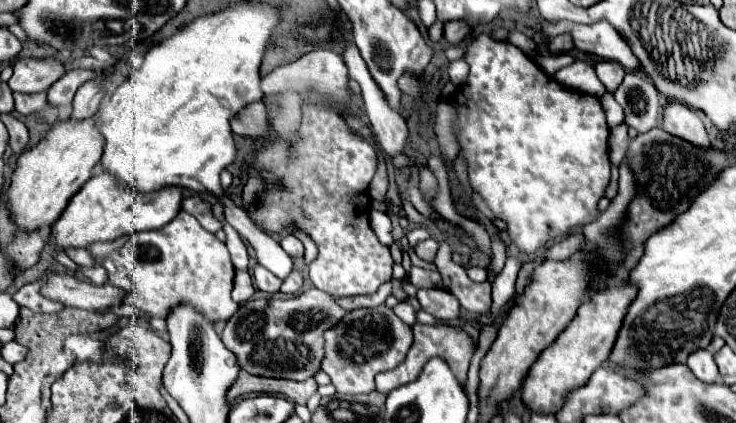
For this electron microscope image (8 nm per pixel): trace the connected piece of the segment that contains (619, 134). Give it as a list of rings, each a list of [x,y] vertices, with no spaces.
[[[618,124],[610,130],[609,158],[613,165],[619,166],[624,160],[629,146],[628,126]]]

